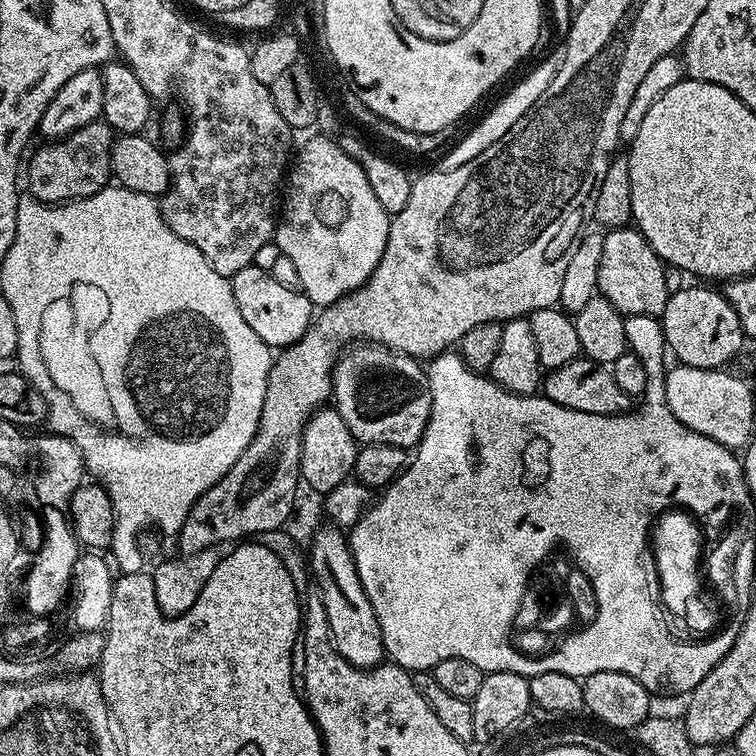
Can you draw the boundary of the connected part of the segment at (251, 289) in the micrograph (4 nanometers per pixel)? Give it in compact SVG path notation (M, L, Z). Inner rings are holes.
M252 263L238 274L230 277L234 290L234 302L238 302L238 310L242 318L266 342L266 346L273 350L289 348L306 334L306 330L314 319L314 305L299 287L291 283L283 284L276 276L271 276L264 268L259 268L259 263Z

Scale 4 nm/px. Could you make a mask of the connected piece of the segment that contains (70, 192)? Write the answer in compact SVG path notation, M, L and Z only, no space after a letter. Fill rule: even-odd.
M97 122L87 124L70 135L33 151L26 160L28 188L33 200L41 204L63 204L70 200L82 200L109 187L112 174L112 142L114 133L110 125ZM32 156L32 157L31 157Z

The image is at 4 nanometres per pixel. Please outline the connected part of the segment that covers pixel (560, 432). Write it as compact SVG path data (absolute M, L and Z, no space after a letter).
M646 314L626 316L624 325L629 349L644 358L648 381L643 397L639 401L640 409L637 412L635 410L622 412L619 416L586 414L582 410L570 410L566 406L558 406L543 394L519 396L508 392L494 383L491 376L470 368L456 350L441 352L427 361L426 375L432 405L424 436L411 453L408 467L379 493L375 503L365 509L360 520L350 528L348 536L348 545L352 547L358 578L362 578L362 586L370 598L370 606L374 606L374 614L378 614L384 650L391 663L414 673L431 670L445 658L466 658L466 662L474 662L474 666L481 668L485 674L513 672L526 677L550 674L550 670L558 670L558 674L583 678L590 674L614 670L630 674L630 678L637 680L649 694L661 692L664 696L683 697L691 693L696 687L697 679L710 674L710 670L718 666L718 662L734 646L735 634L726 636L726 640L715 638L695 648L689 648L675 635L660 636L659 630L652 628L654 619L651 601L656 579L652 573L654 564L646 555L644 542L645 531L649 527L648 519L658 514L658 510L671 501L682 502L682 506L688 509L691 504L696 504L696 500L704 500L704 504L708 504L708 492L744 492L748 487L746 484L740 484L741 478L744 477L744 466L741 457L733 449L714 442L714 438L689 432L685 424L674 418L664 397L666 345L664 328L659 319Z

